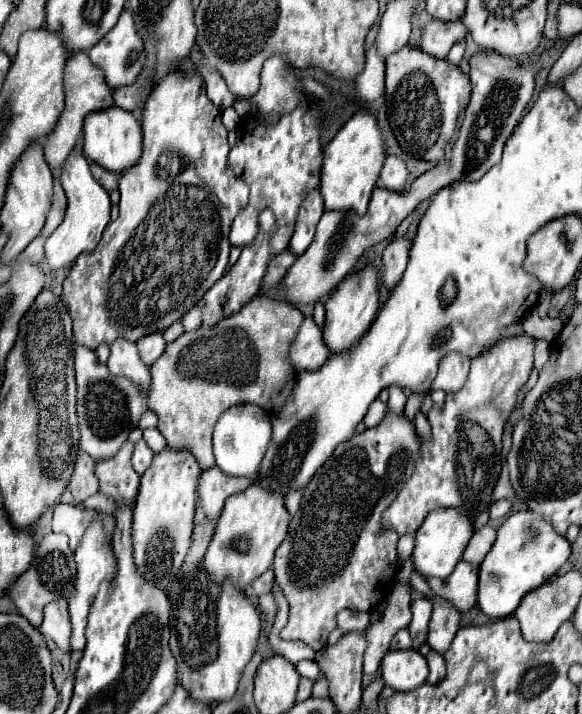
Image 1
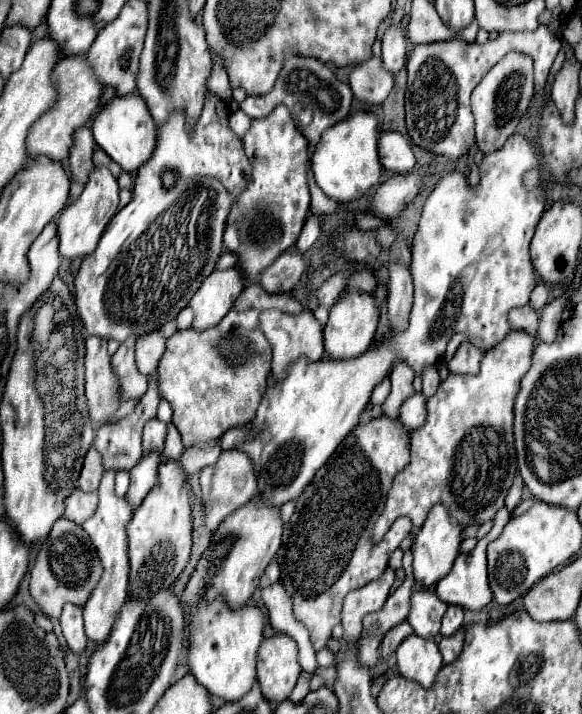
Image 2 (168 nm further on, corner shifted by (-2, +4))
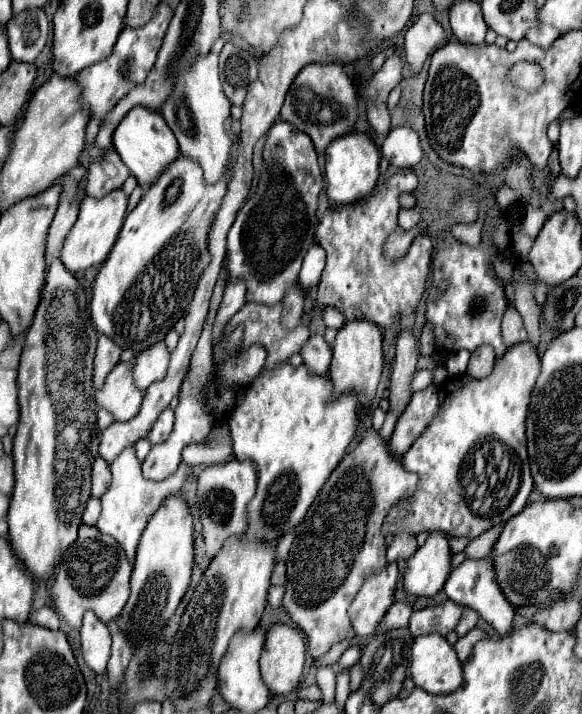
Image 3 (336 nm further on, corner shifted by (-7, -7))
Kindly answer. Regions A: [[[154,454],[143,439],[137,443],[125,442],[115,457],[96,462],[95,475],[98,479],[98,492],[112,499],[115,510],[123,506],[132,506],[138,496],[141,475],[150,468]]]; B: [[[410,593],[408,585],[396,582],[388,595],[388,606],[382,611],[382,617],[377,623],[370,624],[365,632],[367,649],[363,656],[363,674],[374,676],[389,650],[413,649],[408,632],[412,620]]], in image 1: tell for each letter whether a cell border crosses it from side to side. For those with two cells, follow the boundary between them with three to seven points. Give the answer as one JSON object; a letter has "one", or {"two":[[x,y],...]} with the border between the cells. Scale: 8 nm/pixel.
{"A":{"two":[[135,444],[130,463],[140,476]]},"B":{"two":[[407,628],[401,628],[390,639],[389,649]]}}

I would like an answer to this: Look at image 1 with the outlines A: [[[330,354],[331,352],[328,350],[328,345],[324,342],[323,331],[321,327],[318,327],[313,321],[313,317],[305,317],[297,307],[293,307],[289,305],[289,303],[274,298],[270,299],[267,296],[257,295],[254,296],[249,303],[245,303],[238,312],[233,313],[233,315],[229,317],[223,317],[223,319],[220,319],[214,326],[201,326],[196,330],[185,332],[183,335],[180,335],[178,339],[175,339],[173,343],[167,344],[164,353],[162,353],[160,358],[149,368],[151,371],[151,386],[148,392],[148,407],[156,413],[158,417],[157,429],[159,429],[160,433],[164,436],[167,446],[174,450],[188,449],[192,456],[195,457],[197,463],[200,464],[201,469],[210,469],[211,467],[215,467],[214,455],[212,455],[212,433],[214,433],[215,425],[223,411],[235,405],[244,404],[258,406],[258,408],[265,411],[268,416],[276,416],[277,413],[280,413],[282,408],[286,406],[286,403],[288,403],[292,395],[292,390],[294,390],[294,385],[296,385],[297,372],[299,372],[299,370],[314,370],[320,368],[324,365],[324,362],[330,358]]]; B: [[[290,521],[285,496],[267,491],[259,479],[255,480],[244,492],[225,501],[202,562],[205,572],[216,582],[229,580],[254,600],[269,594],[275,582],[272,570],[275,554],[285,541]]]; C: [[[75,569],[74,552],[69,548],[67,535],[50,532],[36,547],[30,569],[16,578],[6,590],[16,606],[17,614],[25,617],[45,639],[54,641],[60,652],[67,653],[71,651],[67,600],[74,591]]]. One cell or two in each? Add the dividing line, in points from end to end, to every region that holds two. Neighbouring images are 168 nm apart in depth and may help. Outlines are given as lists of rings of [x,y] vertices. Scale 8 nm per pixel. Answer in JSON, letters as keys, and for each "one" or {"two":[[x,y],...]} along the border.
{"A":{"two":[[305,317],[288,350],[289,360],[296,372]]},"B":{"two":[[271,568],[262,572],[246,588],[246,591]]},"C":{"two":[[66,600],[64,598],[52,600],[42,610],[42,620],[36,627]]}}

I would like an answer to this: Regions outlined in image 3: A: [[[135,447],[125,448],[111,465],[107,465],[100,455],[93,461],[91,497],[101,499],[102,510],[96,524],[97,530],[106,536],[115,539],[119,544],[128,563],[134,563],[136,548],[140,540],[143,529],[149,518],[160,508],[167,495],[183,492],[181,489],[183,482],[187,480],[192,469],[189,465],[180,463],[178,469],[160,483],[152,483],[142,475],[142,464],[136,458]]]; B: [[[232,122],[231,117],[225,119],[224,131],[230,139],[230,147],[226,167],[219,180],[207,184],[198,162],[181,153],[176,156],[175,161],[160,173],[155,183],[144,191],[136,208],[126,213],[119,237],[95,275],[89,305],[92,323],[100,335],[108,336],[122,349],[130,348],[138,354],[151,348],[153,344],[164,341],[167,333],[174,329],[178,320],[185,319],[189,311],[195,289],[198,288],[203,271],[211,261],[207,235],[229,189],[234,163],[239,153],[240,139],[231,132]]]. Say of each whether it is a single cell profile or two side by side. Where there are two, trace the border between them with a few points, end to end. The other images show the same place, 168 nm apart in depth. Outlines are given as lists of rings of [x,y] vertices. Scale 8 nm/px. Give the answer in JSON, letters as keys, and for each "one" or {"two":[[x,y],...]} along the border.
{"A":{"two":[[110,465],[110,483],[100,498]]},"B":"one"}

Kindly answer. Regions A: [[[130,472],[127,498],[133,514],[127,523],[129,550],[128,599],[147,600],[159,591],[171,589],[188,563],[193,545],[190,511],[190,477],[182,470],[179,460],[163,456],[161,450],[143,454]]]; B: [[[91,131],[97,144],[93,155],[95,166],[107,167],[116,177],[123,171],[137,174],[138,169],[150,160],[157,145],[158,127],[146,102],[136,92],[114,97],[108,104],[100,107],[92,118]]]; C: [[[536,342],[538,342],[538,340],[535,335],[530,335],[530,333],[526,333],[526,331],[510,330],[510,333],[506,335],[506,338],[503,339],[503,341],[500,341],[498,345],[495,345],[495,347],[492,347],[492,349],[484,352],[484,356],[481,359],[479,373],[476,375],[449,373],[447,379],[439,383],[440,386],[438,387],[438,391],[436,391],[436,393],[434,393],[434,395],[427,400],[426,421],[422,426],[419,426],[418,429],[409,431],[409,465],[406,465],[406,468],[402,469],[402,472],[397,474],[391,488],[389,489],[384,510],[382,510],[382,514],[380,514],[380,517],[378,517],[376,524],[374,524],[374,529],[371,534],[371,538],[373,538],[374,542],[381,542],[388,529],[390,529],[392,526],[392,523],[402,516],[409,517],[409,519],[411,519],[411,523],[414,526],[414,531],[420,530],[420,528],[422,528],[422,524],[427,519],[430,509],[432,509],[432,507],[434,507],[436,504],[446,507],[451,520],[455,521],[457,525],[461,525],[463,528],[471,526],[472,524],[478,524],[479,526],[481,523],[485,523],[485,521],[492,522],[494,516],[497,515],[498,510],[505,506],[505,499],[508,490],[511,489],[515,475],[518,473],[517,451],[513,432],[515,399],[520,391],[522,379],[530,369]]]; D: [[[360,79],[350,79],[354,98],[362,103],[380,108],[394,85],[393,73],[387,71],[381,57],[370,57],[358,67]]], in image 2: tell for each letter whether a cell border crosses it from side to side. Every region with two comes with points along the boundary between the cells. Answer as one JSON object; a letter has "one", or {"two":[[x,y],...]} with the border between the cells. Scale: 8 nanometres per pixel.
{"A":{"two":[[162,455],[158,465],[157,482],[133,510]]},"B":{"two":[[97,146],[110,157],[123,170]]},"C":"one","D":"one"}

